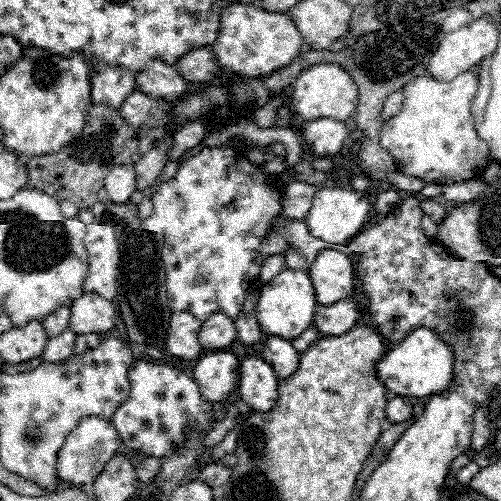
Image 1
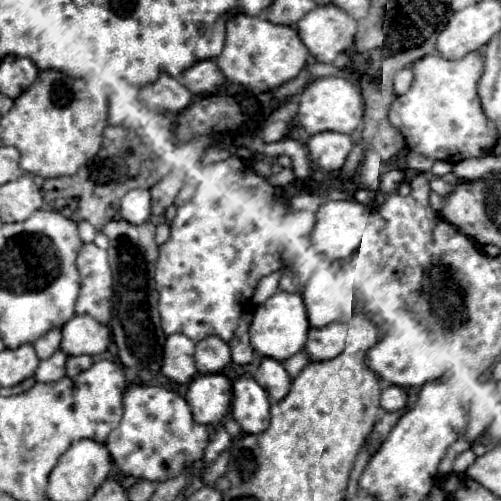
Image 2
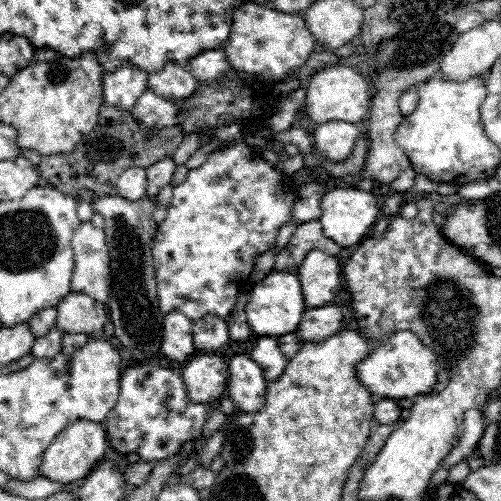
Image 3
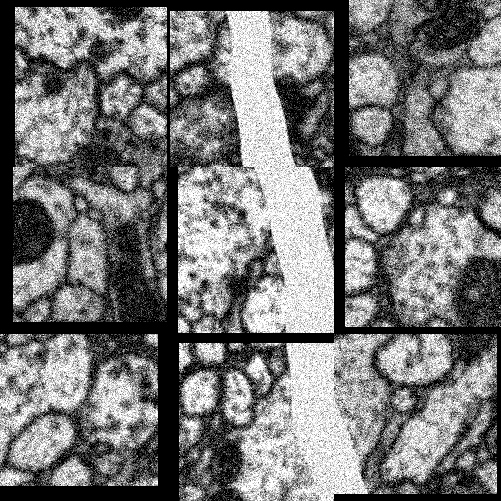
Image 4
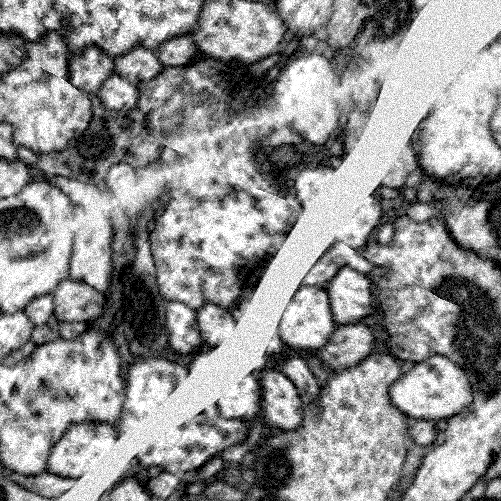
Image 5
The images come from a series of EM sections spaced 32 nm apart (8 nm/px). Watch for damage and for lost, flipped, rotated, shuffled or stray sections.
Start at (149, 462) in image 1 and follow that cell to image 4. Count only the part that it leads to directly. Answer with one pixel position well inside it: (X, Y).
(107, 463)

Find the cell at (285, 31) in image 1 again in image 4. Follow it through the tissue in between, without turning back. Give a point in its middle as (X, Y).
(291, 51)

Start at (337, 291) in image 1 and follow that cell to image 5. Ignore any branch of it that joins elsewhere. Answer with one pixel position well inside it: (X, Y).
(350, 293)

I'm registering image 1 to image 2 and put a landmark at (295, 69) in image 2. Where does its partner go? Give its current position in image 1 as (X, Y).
(289, 57)

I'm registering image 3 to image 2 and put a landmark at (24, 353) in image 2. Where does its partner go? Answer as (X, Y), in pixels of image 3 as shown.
(20, 331)

